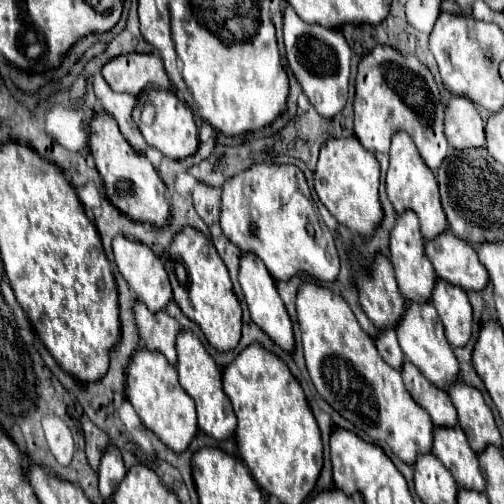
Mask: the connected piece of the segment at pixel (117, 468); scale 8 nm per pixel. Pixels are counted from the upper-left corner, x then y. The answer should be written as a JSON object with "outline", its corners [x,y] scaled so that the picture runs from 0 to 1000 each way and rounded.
{"outline":[[[218,885],[206,893],[198,925],[194,925],[194,948],[198,948],[198,980],[206,988],[218,988],[230,972],[230,964],[238,960],[238,952],[246,948],[250,929],[246,929],[246,913],[242,901],[230,885]]]}

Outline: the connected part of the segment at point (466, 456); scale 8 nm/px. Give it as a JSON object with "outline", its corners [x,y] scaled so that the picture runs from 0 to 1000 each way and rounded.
{"outline":[[[861,849],[857,901],[897,937],[909,964],[960,976],[960,948],[944,913],[944,897],[933,889],[933,881],[925,881],[917,849]]]}

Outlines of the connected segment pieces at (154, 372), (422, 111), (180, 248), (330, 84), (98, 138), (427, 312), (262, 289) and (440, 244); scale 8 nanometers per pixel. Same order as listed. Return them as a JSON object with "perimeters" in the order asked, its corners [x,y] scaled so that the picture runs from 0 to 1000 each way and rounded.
{"perimeters":[[[[298,694],[266,698],[250,734],[250,786],[266,806],[270,821],[278,825],[278,833],[286,837],[286,845],[302,853],[313,865],[313,873],[321,873],[345,897],[361,897],[373,889],[377,873],[393,857],[385,794],[377,794],[369,778],[361,778],[349,730],[333,722],[321,698]]],[[[750,87],[710,127],[702,190],[702,270],[734,302],[770,306],[774,274],[786,258],[817,270],[841,321],[865,337],[889,310],[893,290],[881,266],[877,179],[853,135],[821,107],[798,107],[770,87]]],[[[369,448],[345,468],[337,492],[321,504],[321,520],[341,560],[345,595],[353,599],[361,619],[401,651],[409,675],[429,694],[460,694],[476,675],[480,615],[464,587],[452,532],[417,472],[409,472],[397,456]]],[[[579,12],[563,20],[563,87],[575,139],[583,143],[599,183],[643,234],[667,230],[690,190],[690,155],[694,155],[694,95],[683,67],[671,56],[643,56],[631,48],[599,44]]],[[[194,222],[179,242],[179,302],[190,317],[190,333],[206,357],[210,369],[210,393],[254,433],[274,440],[298,440],[313,452],[321,452],[337,433],[337,397],[329,365],[317,357],[310,333],[302,321],[282,310],[278,302],[266,302],[258,286],[250,286],[246,270],[234,258],[234,246],[226,246],[226,234],[214,222]]],[[[845,599],[845,603],[806,603],[798,631],[786,639],[782,647],[786,667],[790,667],[790,683],[806,706],[810,718],[817,718],[857,762],[865,762],[869,770],[885,770],[893,758],[909,754],[909,718],[905,706],[897,698],[897,687],[889,683],[885,667],[881,667],[881,651],[877,639],[869,635],[865,611]]],[[[476,508],[476,536],[472,536],[472,556],[476,556],[476,567],[480,567],[480,579],[484,579],[484,595],[492,603],[492,615],[496,615],[496,627],[500,635],[556,687],[563,690],[567,698],[579,698],[583,690],[583,659],[579,659],[579,639],[575,639],[575,627],[552,587],[552,575],[548,575],[548,560],[544,552],[536,548],[536,540],[528,540],[520,516],[512,516],[512,508]]],[[[893,456],[845,480],[845,508],[865,548],[921,575],[956,575],[968,563],[968,540],[948,516],[944,496],[905,472]]]]}

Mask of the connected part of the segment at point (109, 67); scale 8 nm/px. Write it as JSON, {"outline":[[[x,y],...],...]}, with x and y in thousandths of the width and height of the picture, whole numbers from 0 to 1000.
{"outline":[[[262,103],[230,111],[206,127],[202,151],[218,167],[218,175],[226,175],[226,183],[250,183],[262,190],[274,190],[298,167],[306,167],[317,179],[341,175],[321,115],[310,103],[302,107]]]}

